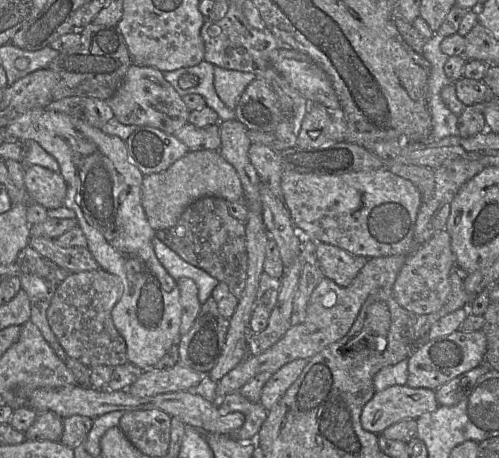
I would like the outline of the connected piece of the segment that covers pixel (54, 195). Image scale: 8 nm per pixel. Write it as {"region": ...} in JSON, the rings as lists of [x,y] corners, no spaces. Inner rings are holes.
{"region":[[[25,165],[24,186],[30,202],[38,203],[48,210],[63,206],[67,185],[59,172],[39,165]]]}

